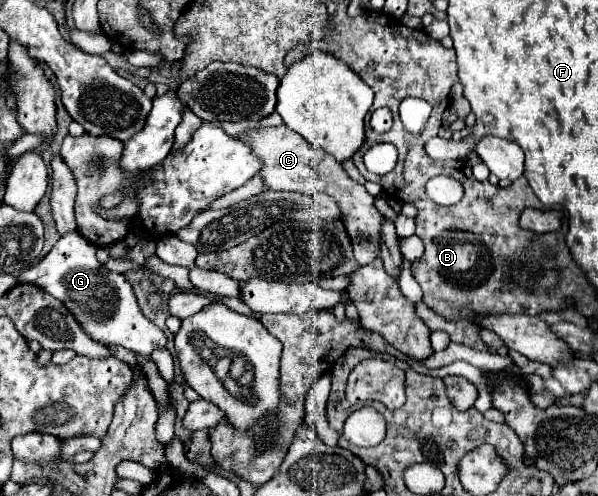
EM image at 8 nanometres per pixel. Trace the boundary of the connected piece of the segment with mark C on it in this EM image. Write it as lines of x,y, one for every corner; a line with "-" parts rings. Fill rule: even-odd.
286,125
280,127
258,127
242,133
238,137
242,143
246,143
252,153
262,161
262,169
258,175
264,181
264,189
272,191
298,191
298,193
308,193
312,195
312,189
320,193
338,193
338,207
344,215
344,225
348,229
348,235
354,245
356,261
360,265
368,265
378,257
380,251
380,221
382,215
374,207
374,197
364,189
364,185
356,183
346,175
340,163
336,163
334,157
328,157
322,149
310,149
310,145
292,129

